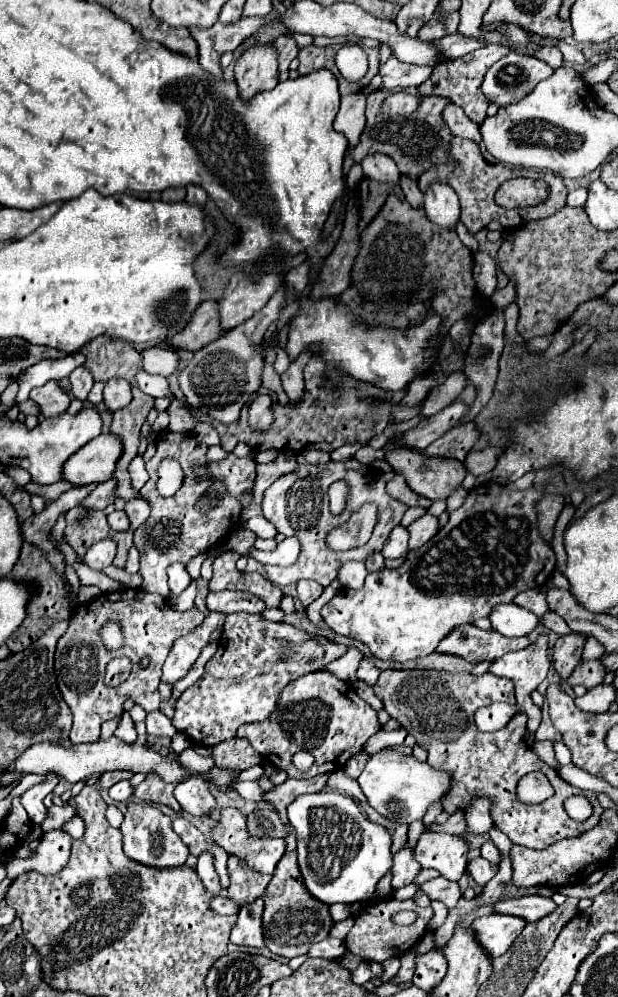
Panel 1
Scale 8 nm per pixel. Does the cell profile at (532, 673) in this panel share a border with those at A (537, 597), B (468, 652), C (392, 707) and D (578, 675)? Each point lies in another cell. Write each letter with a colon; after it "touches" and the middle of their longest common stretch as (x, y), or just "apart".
A: apart
B: touches (511, 651)
C: touches (507, 679)
D: apart

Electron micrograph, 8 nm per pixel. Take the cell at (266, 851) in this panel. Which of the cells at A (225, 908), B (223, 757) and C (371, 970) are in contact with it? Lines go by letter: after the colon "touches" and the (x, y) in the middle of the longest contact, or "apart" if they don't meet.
A: apart
B: apart
C: apart

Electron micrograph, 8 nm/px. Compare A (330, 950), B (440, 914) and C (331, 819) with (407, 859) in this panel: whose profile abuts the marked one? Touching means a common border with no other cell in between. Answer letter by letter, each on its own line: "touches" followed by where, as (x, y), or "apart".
A: apart
B: apart
C: touches (391, 862)

